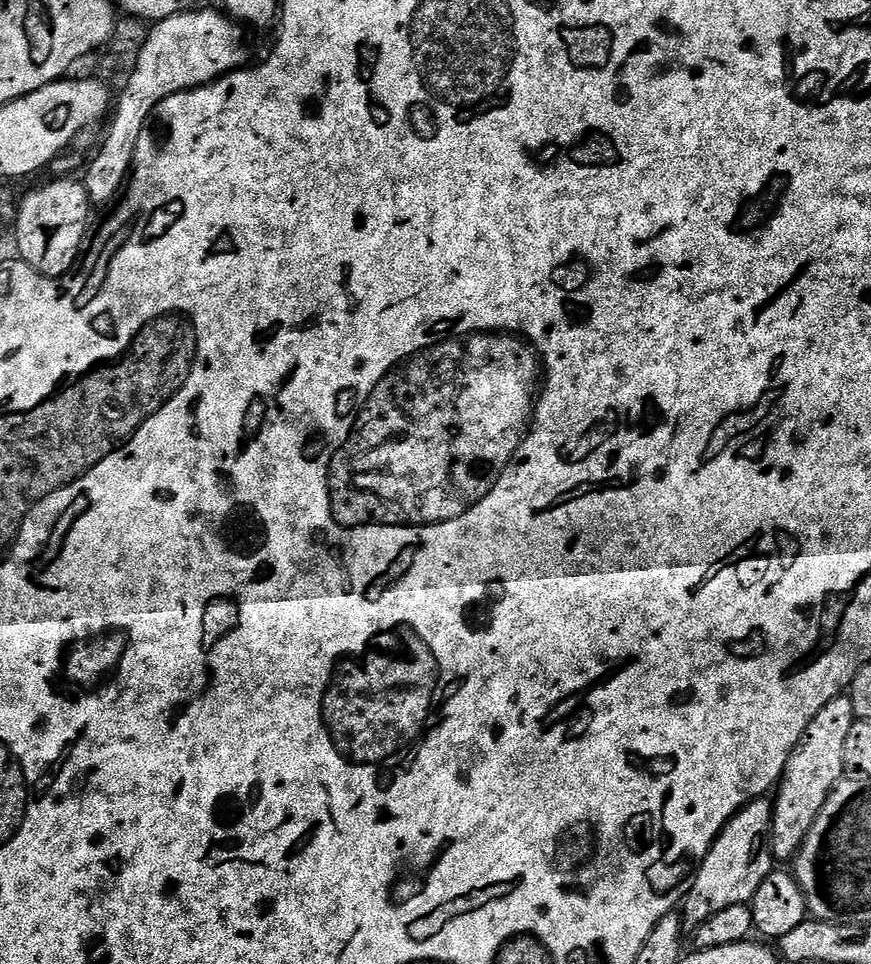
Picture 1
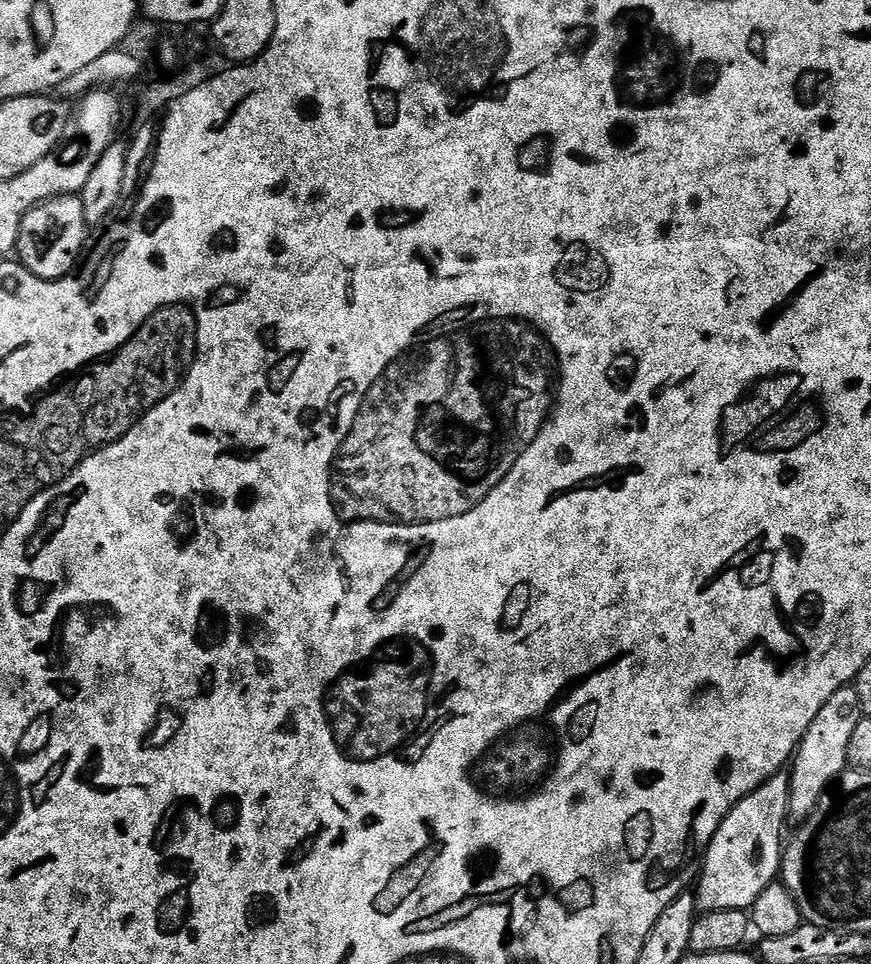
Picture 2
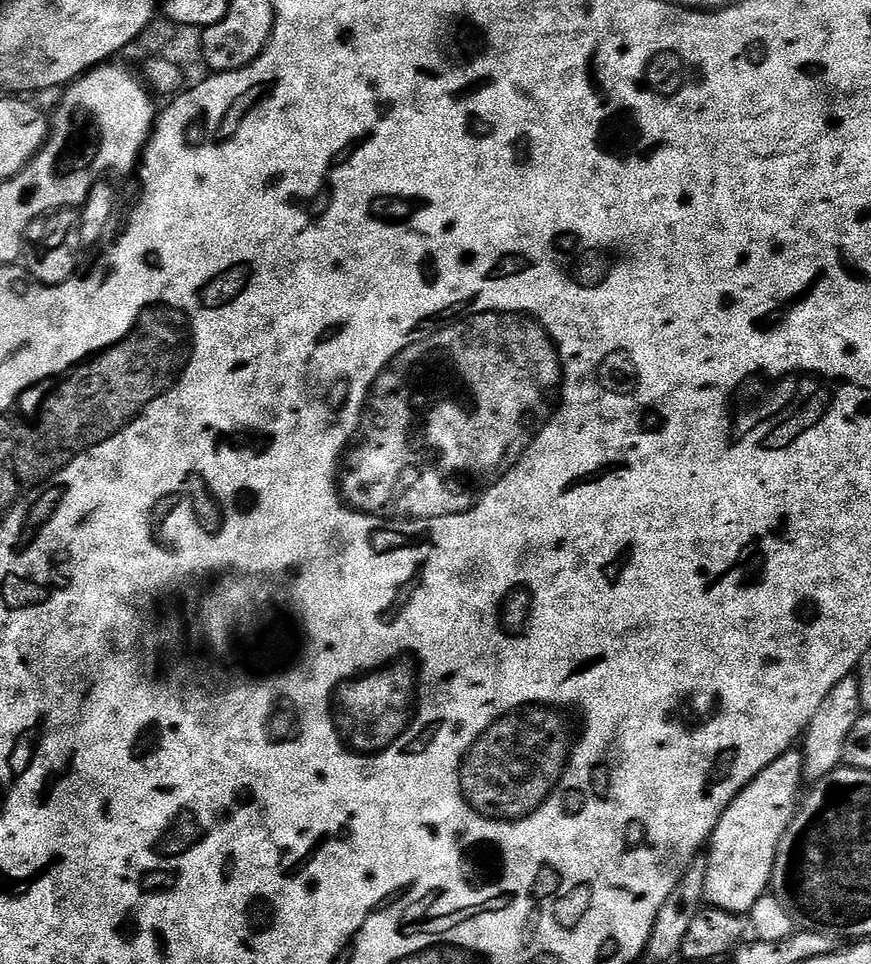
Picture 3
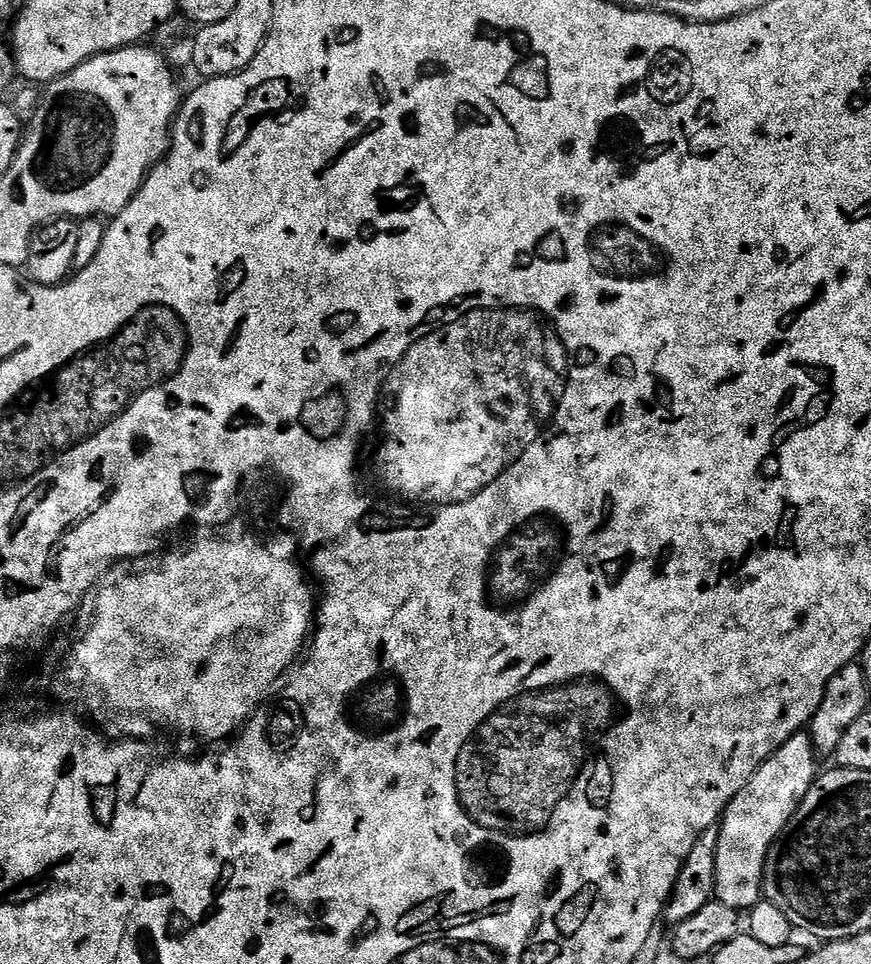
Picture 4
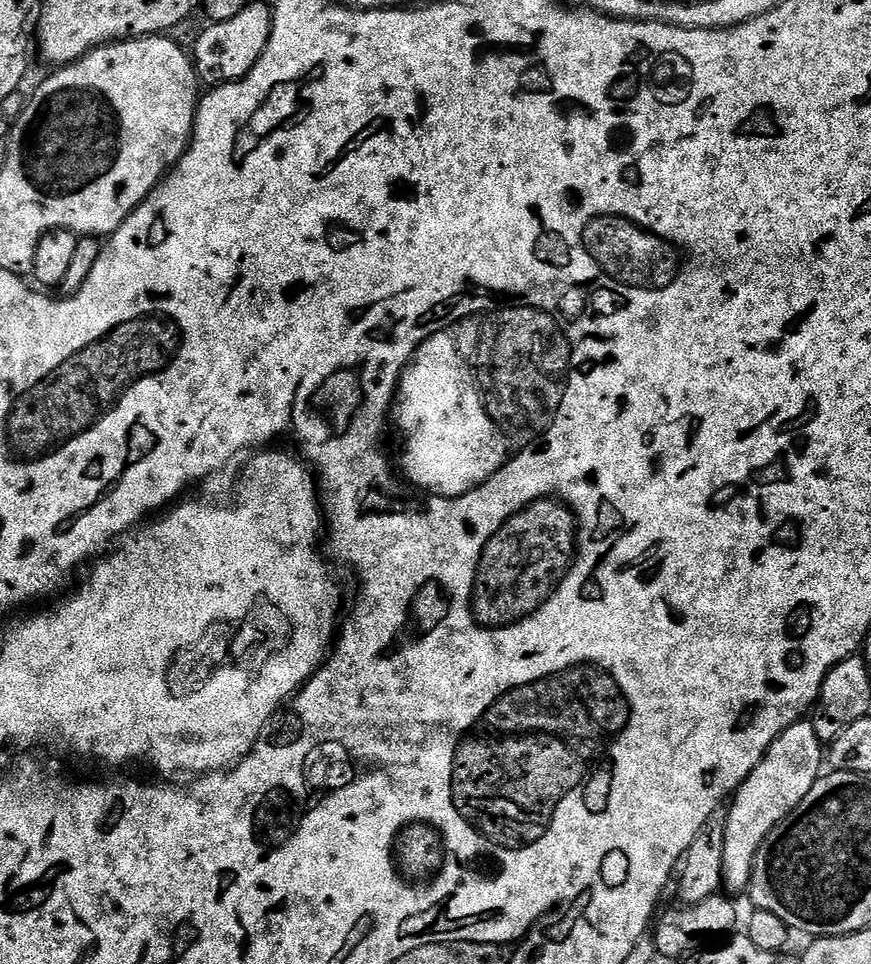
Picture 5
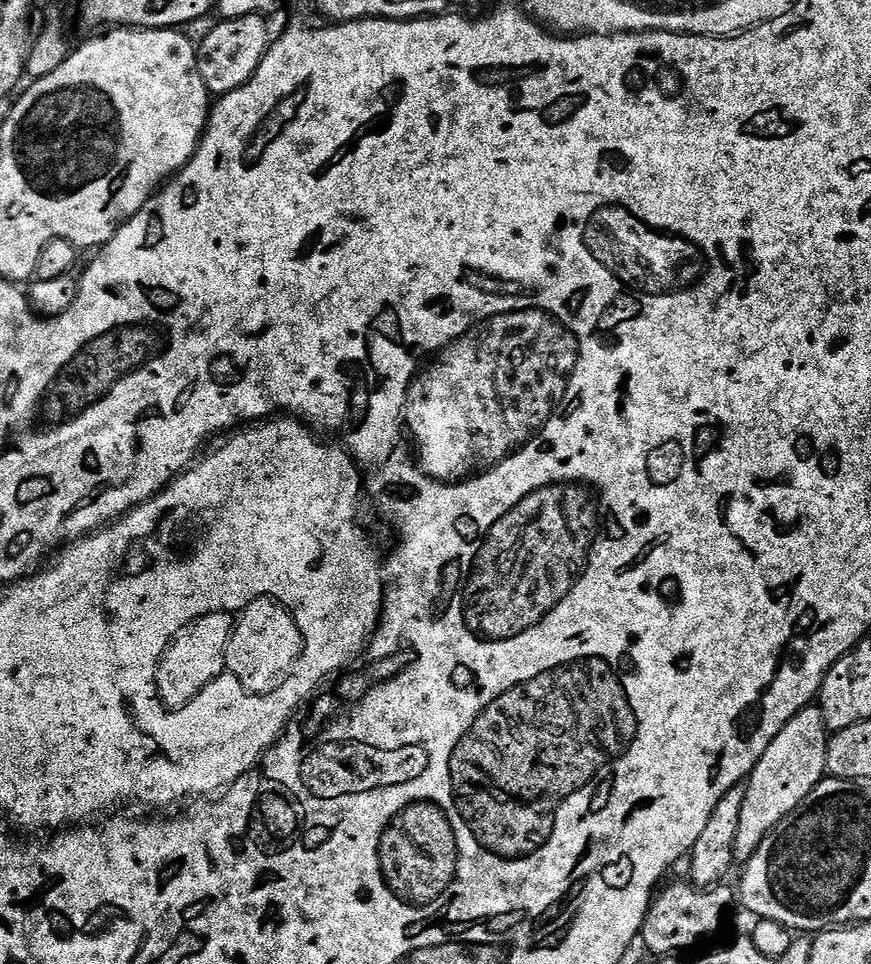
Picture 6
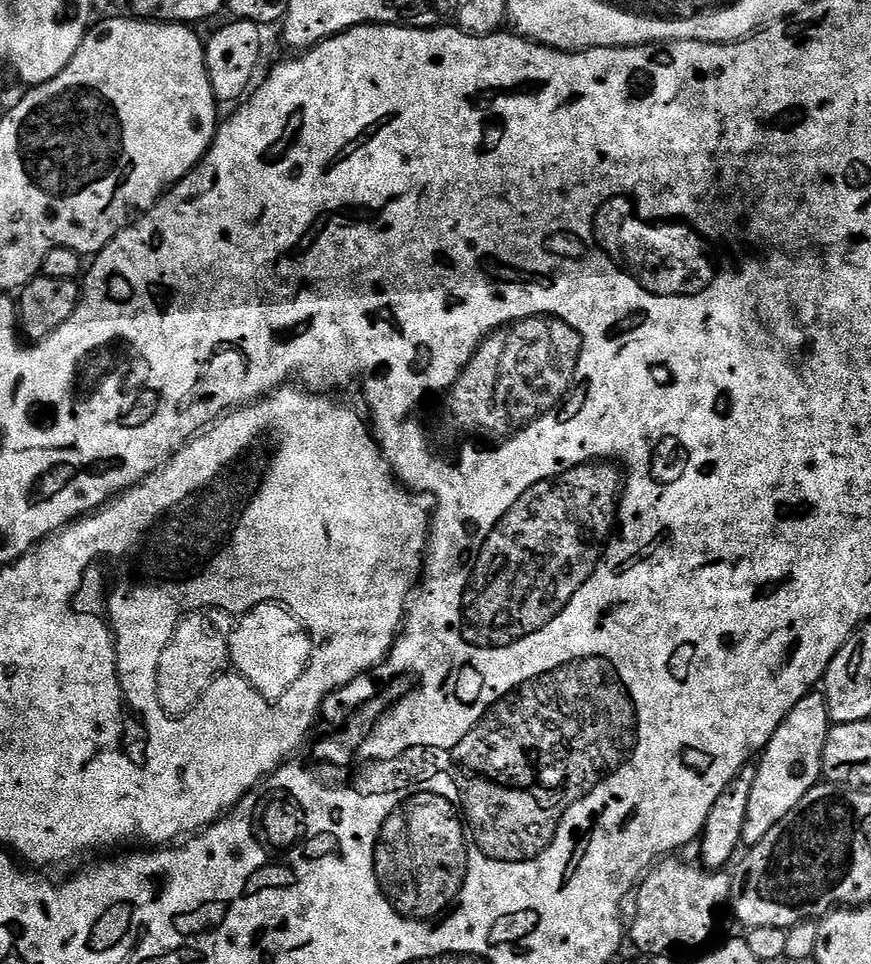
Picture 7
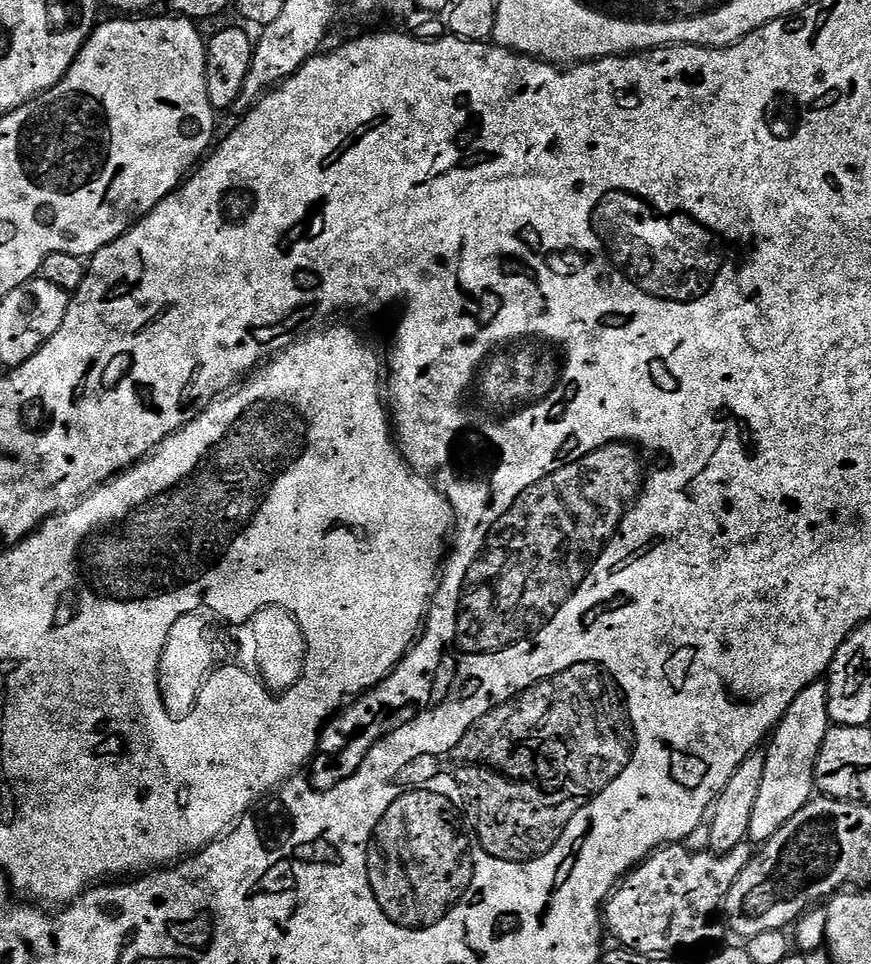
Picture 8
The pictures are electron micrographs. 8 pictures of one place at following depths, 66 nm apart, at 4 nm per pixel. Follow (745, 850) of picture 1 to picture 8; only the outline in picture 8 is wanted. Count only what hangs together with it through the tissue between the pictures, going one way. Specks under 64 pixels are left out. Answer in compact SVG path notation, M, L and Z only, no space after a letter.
M827 683L811 684L794 702L790 710L781 718L766 744L766 775L762 778L762 787L758 789L758 799L754 802L754 815L750 817L750 834L748 840L753 845L763 845L769 840L802 806L806 806L817 791L816 763L822 750L822 742L830 727L828 718Z

